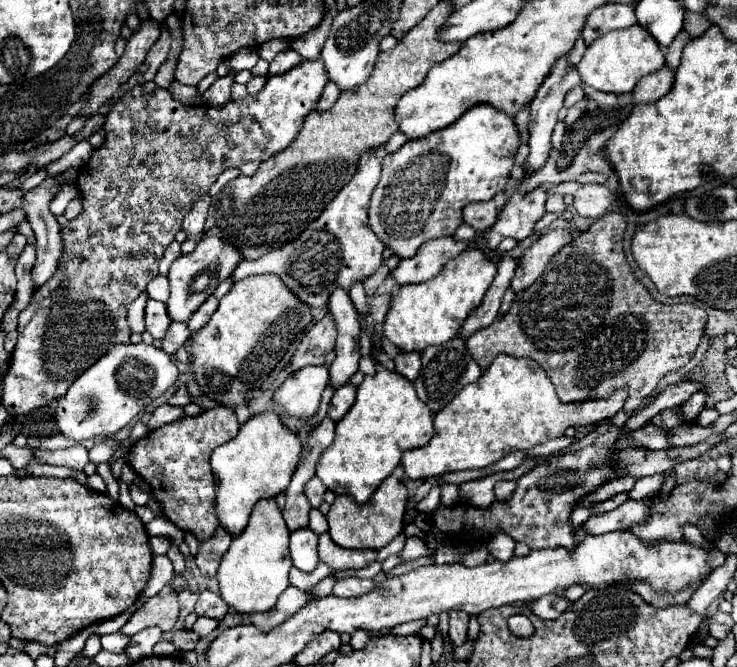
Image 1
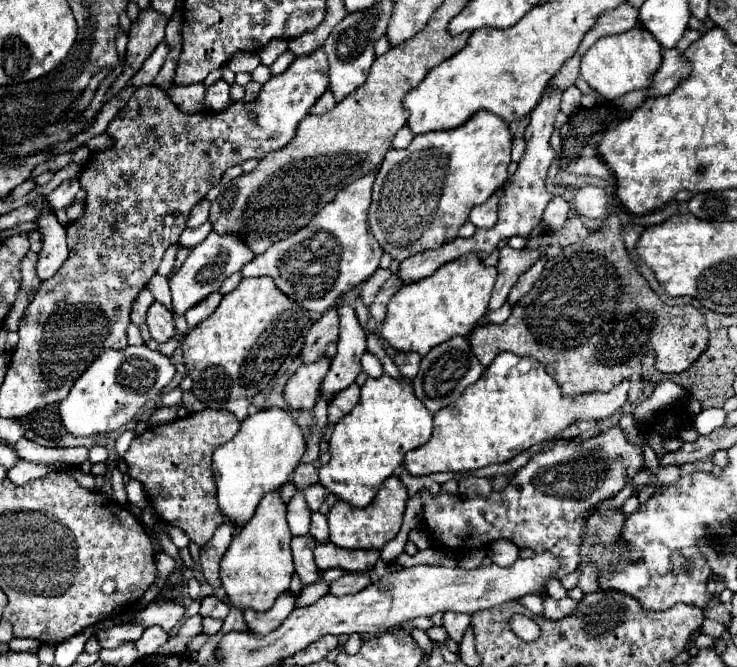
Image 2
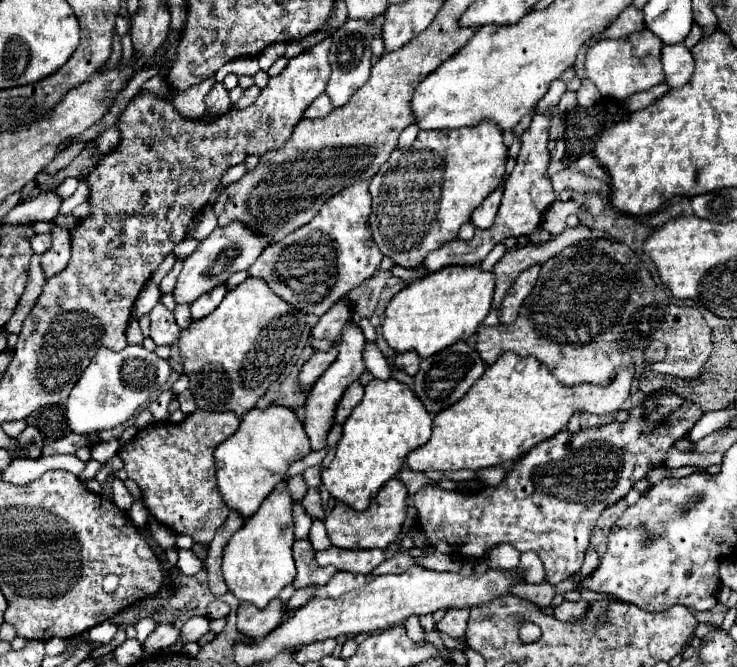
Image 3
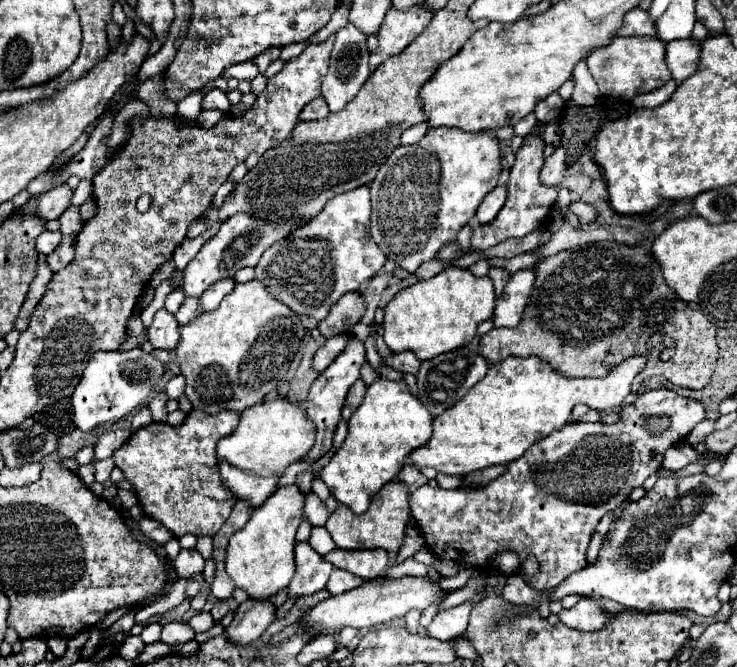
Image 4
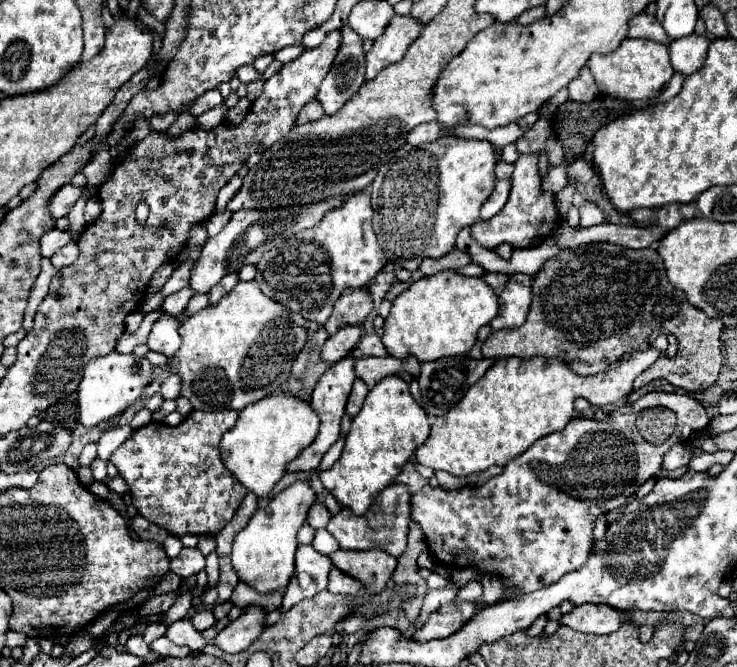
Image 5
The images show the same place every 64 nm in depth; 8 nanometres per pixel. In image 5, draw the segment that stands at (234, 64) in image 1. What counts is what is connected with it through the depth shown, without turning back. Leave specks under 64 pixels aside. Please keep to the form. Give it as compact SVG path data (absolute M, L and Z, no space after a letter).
M242 66L242 68L238 68L235 76L239 78L241 82L252 82L252 80L262 78L262 74L256 72L254 66Z

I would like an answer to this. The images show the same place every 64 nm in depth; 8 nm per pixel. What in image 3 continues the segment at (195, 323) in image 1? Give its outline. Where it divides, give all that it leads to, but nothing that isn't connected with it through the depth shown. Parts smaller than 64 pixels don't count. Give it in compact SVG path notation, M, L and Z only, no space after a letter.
M220 286L220 288L214 288L212 292L208 292L208 296L200 296L200 300L196 300L196 304L190 306L192 320L200 320L200 318L208 316L214 308L218 308L224 294L226 294L226 288Z

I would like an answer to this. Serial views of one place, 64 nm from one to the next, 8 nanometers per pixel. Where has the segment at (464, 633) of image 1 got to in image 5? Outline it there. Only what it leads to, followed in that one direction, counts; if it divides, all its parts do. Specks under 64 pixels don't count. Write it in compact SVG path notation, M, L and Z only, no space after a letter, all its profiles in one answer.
M448 602L440 610L436 610L420 630L414 632L412 638L416 640L430 640L430 638L446 638L458 632L472 616L476 604L474 602Z

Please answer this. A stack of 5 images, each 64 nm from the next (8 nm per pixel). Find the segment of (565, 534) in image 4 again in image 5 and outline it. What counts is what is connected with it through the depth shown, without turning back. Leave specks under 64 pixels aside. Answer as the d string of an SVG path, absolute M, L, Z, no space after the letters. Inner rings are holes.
M662 390L648 392L634 404L620 406L612 412L612 420L598 422L574 418L564 430L544 436L524 454L504 466L500 476L490 478L484 486L444 490L440 486L424 486L414 494L414 516L426 536L428 550L440 564L476 568L480 572L498 574L504 586L514 586L518 592L536 592L558 582L564 574L580 568L592 548L592 528L598 516L626 502L640 484L660 472L664 454L678 442L688 442L692 436L708 428L710 420L704 406L686 394L670 394ZM648 408L668 408L676 414L676 430L664 444L654 446L644 440L636 428L636 418Z

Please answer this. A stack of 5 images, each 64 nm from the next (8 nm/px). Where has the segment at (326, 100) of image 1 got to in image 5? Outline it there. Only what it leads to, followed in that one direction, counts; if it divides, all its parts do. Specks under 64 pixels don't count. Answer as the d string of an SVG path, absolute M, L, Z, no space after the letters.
M312 100L312 102L308 102L308 104L300 110L296 124L306 124L306 122L312 122L312 120L320 120L322 116L324 116L322 104L320 104L318 100Z

